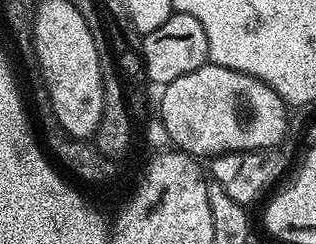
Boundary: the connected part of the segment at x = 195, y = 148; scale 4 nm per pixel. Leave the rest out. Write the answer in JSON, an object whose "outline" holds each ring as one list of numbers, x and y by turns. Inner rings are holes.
{"outline":[[212,63,199,66,187,75,179,75,170,85,164,86,159,104,159,118,167,127,172,144,180,152,194,158,212,159,218,153,234,153,248,149,271,149,280,146,289,125,287,106,281,96,267,83,247,75,243,71,231,71,231,67,219,67]]}

